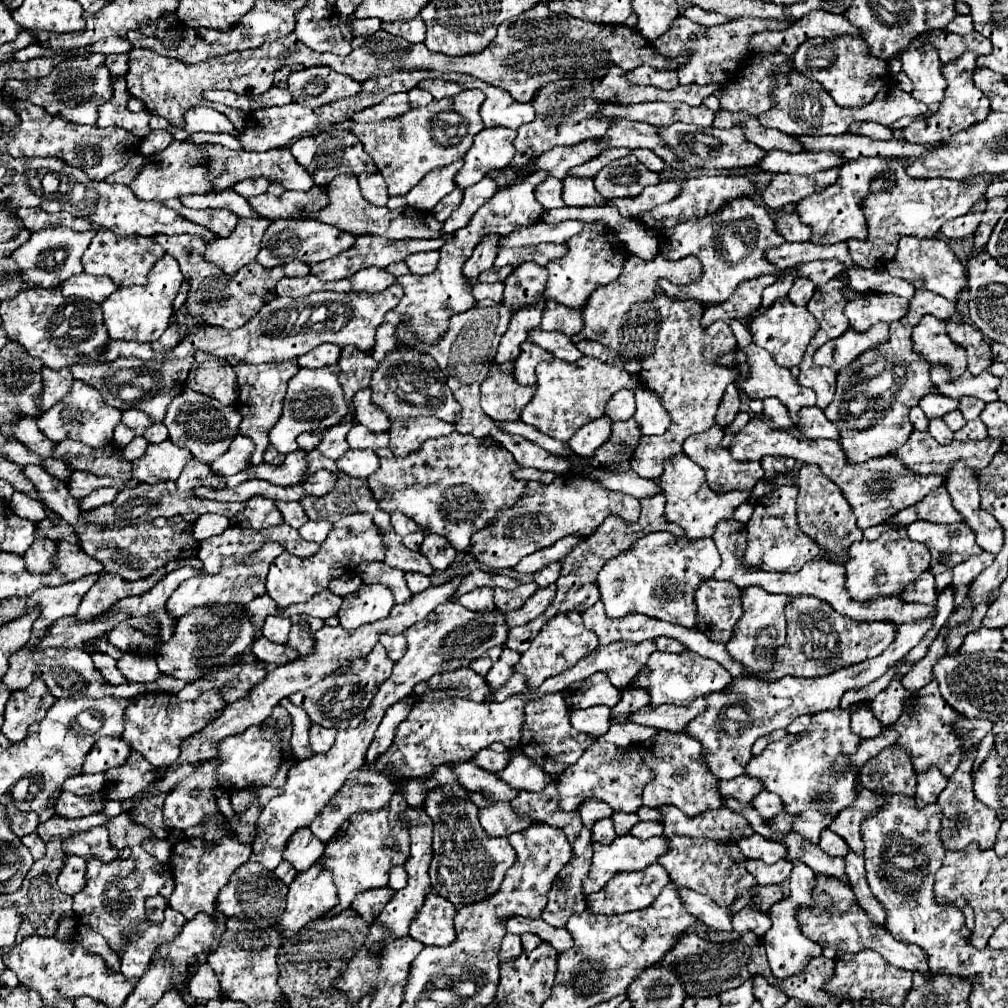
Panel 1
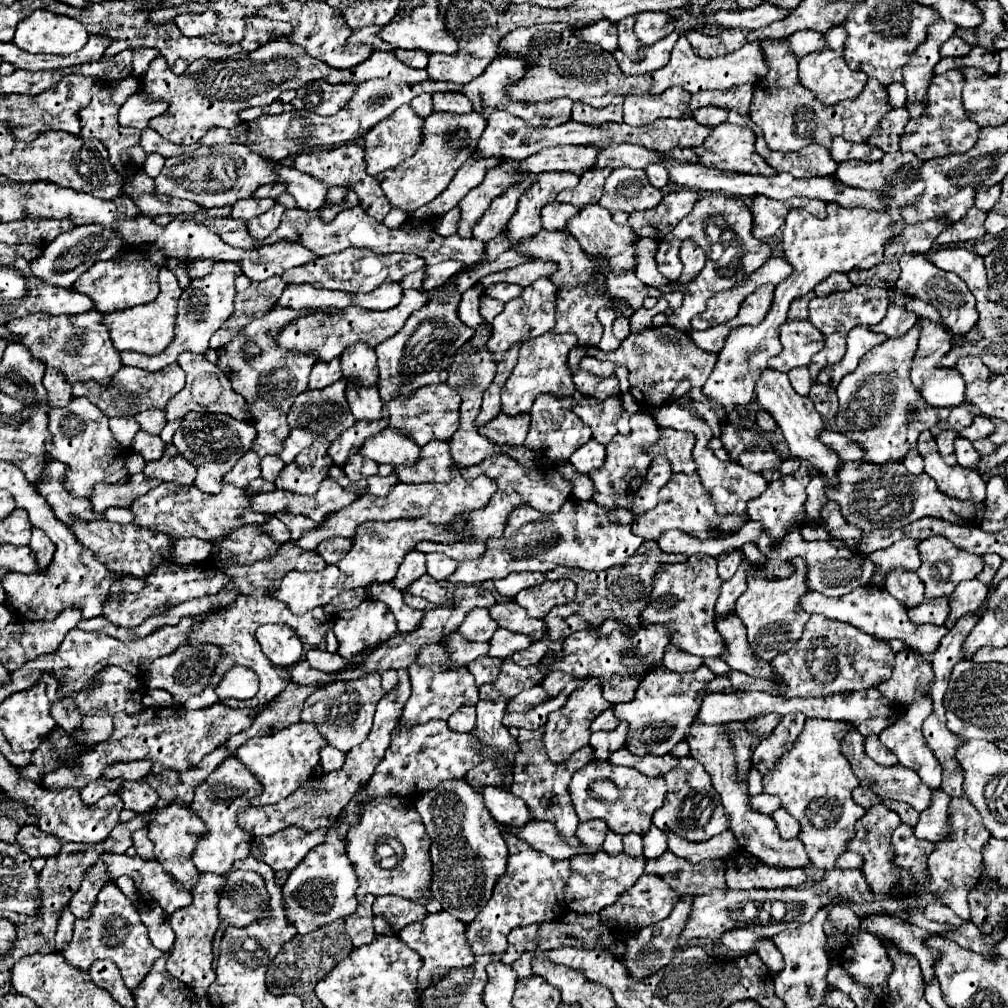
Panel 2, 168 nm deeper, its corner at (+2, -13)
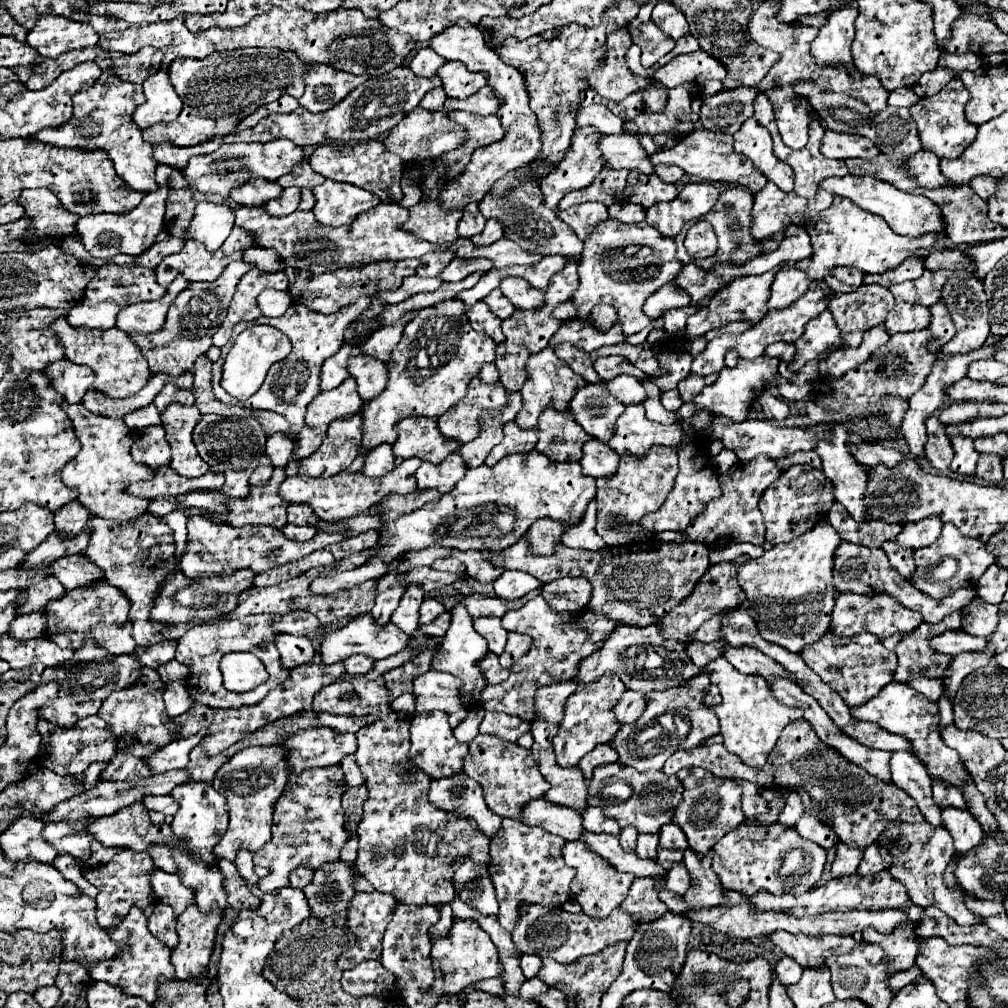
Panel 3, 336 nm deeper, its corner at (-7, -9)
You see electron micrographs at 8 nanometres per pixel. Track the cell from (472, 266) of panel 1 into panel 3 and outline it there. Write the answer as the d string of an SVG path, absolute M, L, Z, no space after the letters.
M483 301L475 303L467 311L467 317L469 317L469 323L473 325L475 331L481 331L481 333L489 335L495 343L505 341L505 335L501 333L501 319L497 315L493 315Z

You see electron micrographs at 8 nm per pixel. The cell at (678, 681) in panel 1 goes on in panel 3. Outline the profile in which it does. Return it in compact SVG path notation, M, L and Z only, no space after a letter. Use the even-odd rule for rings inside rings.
M701 671L699 675L695 675L693 679L687 679L685 683L681 683L681 687L671 687L665 691L651 691L645 695L647 699L647 707L643 711L643 715L637 719L635 727L621 727L613 739L613 747L619 753L619 763L635 767L637 771L651 771L651 769L661 769L663 763L667 761L669 755L673 755L679 749L693 749L697 745L701 745L701 741L705 741L707 737L719 733L719 721L717 717L711 713L709 707L705 707L703 699L705 693L709 693L711 681L709 681L709 671ZM663 715L671 715L673 717L673 731L667 731L661 725L661 717ZM657 725L657 737L647 741L647 743L639 743L637 735L643 733L643 729L647 727L655 727Z

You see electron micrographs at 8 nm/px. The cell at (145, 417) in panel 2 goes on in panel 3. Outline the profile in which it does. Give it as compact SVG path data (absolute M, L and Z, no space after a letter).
M165 385L161 395L157 395L157 399L153 401L157 411L163 413L165 407L169 407L169 403L185 403L185 405L193 405L193 393L191 391L185 391L181 387L175 387L175 385Z

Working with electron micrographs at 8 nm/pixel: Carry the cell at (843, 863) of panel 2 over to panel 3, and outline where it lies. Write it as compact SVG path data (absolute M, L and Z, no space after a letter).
M869 845L865 847L863 851L863 859L857 867L857 873L859 875L873 875L877 871L883 871L891 865L891 855L885 847L879 847L879 845Z

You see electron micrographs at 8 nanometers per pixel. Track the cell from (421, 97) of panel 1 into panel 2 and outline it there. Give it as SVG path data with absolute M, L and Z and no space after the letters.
M422 93L418 97L412 99L412 109L420 115L420 117L428 117L432 113L432 95L430 93Z

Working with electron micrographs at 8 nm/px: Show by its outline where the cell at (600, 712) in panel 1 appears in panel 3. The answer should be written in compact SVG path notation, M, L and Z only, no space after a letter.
M625 691L625 695L613 707L613 713L619 725L635 723L643 711L645 711L645 697L643 693L637 693L637 691Z

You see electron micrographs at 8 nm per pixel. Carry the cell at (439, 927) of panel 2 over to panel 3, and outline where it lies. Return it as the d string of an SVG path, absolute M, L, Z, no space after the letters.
M453 919L453 925L445 937L431 937L431 961L435 979L433 987L429 987L429 993L437 997L455 995L475 981L497 977L501 973L497 947L489 939L489 935L481 931L481 925L475 919Z

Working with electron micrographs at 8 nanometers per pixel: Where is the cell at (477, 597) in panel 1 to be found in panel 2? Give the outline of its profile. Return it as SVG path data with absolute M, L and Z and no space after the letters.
M472 609L462 621L458 631L466 641L486 641L488 643L496 629L498 629L498 623L490 617L488 609Z

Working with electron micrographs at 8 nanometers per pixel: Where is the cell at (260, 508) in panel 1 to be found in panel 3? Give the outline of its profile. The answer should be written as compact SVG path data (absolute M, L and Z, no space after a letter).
M287 523L283 527L283 535L289 537L289 539L295 539L295 541L307 541L313 537L317 529L315 527L299 527L299 525L293 525L293 523Z

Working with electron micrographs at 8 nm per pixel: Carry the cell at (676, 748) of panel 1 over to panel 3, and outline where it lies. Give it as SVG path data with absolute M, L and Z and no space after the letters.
M683 769L677 773L677 777L683 783L683 799L681 807L673 811L673 823L681 827L681 831L687 835L689 847L697 851L699 855L707 853L723 835L737 829L745 815L741 811L741 789L739 785L733 785L731 779L717 779L711 773L699 771L699 769Z

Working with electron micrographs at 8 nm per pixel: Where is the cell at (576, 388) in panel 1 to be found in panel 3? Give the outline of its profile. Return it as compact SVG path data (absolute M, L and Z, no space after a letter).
M549 407L549 411L541 413L537 429L539 429L539 441L537 441L535 449L553 461L579 461L583 443L591 439L591 435L585 433L583 427L573 419L571 411L553 411L553 407Z

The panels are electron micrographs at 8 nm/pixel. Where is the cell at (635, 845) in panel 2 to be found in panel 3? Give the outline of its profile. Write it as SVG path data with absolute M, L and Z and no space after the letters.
M641 833L635 851L637 851L637 855L641 855L641 859L655 859L657 843L659 843L659 835L649 835L649 833L645 835L645 833Z

